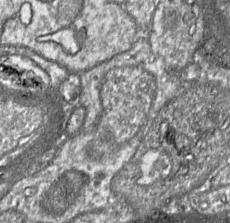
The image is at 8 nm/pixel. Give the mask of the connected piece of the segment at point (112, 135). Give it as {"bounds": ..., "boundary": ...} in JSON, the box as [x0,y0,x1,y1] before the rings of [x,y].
{"bounds":[88,66,155,158],"boundary":[[[139,66],[114,68],[105,75],[100,89],[103,112],[94,130],[94,138],[88,145],[88,153],[92,158],[100,158],[103,155],[110,154],[139,132],[147,119],[155,91],[154,77]]]}

